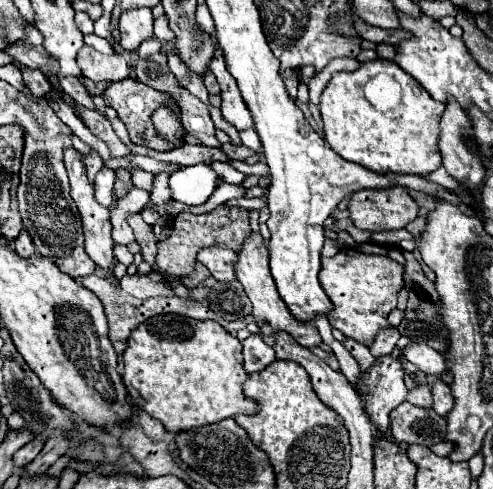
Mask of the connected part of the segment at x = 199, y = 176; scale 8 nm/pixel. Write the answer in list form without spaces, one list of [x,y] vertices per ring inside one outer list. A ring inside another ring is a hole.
[[[208,164],[183,167],[170,176],[172,200],[190,206],[206,202],[212,196],[214,188],[216,188],[216,172]]]

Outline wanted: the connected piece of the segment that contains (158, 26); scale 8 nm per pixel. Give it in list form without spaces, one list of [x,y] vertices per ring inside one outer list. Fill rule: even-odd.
[[[160,16],[160,18],[154,20],[154,34],[156,34],[156,38],[160,38],[160,40],[164,40],[164,42],[170,42],[170,40],[174,38],[172,30],[168,28],[166,16]]]

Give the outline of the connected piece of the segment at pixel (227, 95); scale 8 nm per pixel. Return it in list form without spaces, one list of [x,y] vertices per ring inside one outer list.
[[[218,54],[212,64],[210,64],[210,72],[216,76],[220,88],[222,88],[222,116],[224,120],[228,120],[238,132],[242,130],[248,130],[248,128],[254,128],[254,120],[252,120],[252,114],[240,94],[240,88],[234,80],[234,76],[228,72],[226,68],[226,60],[222,54]]]

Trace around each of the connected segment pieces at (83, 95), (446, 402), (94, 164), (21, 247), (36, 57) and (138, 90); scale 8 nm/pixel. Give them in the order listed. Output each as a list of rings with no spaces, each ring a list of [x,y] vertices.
[[[68,76],[59,77],[58,79],[62,90],[77,103],[87,108],[95,108],[92,97],[87,94],[87,91],[79,78]]]
[[[436,382],[432,386],[432,394],[434,394],[434,410],[440,414],[440,416],[446,416],[452,408],[454,408],[454,396],[452,396],[452,390],[450,386],[446,386],[444,382]]]
[[[90,148],[90,152],[88,152],[88,154],[84,154],[82,162],[86,164],[86,172],[88,172],[88,180],[90,180],[90,182],[94,182],[96,174],[98,174],[98,172],[102,170],[102,166],[104,166],[104,162],[102,162],[100,154],[98,154],[98,152],[94,150],[94,148]]]
[[[22,230],[20,236],[14,240],[14,248],[20,256],[32,256],[36,252],[34,244],[32,244],[32,238],[28,236],[28,230]]]
[[[36,26],[24,28],[24,38],[18,42],[10,42],[4,46],[4,54],[12,56],[14,60],[22,62],[28,68],[38,68],[44,74],[56,76],[56,62],[44,52],[42,36],[36,30]]]
[[[132,78],[112,82],[102,94],[106,106],[112,106],[118,112],[118,118],[126,124],[130,140],[134,144],[142,144],[142,146],[154,148],[158,152],[166,152],[166,150],[176,148],[176,144],[164,144],[164,140],[160,140],[160,136],[156,136],[156,130],[152,128],[152,122],[150,122],[150,114],[154,112],[154,108],[158,108],[164,102],[164,96],[166,96],[164,92],[158,92],[158,90],[146,86],[146,84],[138,82],[138,80],[132,80]]]

